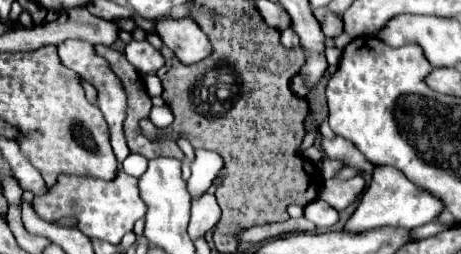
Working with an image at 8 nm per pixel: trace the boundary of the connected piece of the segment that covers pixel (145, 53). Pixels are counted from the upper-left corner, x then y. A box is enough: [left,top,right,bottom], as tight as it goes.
[125,40,163,74]

